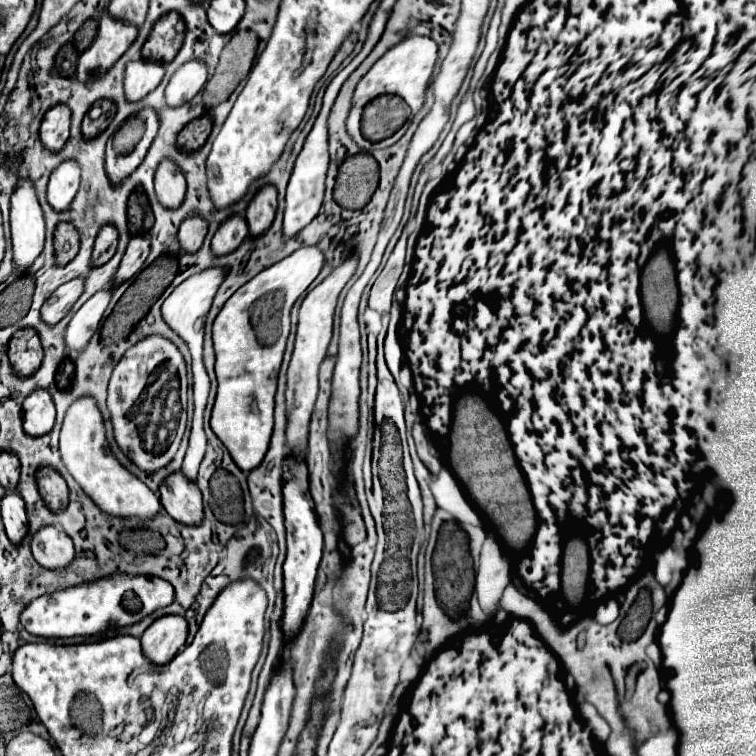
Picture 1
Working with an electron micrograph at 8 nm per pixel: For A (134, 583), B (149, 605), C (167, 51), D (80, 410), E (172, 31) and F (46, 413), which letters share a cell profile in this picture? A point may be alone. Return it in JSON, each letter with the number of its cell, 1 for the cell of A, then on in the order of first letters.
{"A":1,"B":1,"C":2,"D":3,"E":2,"F":4}

